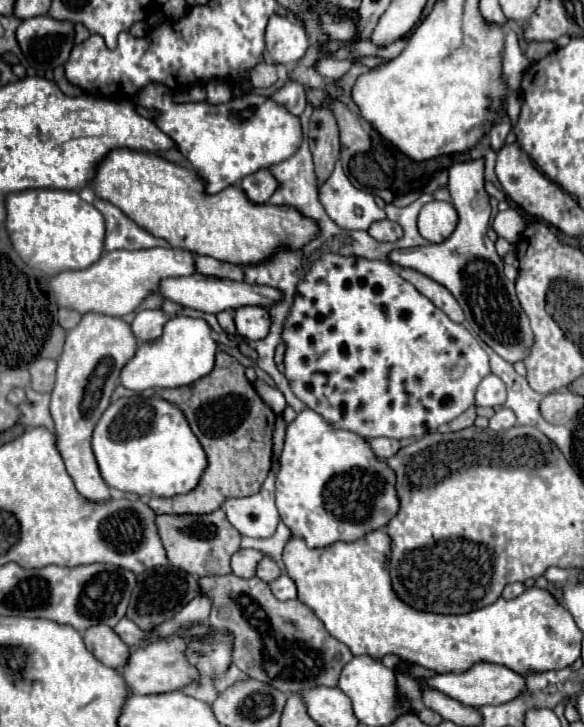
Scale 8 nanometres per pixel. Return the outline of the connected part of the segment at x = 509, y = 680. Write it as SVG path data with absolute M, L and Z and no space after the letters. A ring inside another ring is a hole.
M481 662L475 664L471 670L463 672L463 674L437 674L433 678L427 680L427 684L431 684L431 688L439 688L439 692L467 704L467 706L497 706L497 704L505 704L513 698L517 698L519 694L527 692L525 686L525 678L513 670L509 670L507 666L501 664L489 664L489 662Z

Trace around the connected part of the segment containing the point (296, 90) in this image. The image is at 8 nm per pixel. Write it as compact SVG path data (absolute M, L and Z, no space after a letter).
M289 82L287 86L283 86L275 96L271 96L275 102L283 104L289 108L291 114L301 114L307 106L307 94L305 94L305 86L301 86L299 82Z

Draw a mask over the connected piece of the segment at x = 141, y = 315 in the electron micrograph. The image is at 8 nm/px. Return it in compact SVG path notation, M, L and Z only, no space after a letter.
M161 308L141 310L141 312L137 312L131 328L133 328L133 334L139 338L139 342L147 342L147 340L155 340L163 334L163 326L167 320L169 320L169 316Z

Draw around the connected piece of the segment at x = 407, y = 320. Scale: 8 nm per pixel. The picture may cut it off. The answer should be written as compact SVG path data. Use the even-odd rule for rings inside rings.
M327 254L327 256L321 256L319 260L313 262L309 274L297 286L297 296L293 300L291 314L283 326L283 340L287 344L287 352L285 352L285 360L283 360L285 362L285 376L289 380L293 392L297 394L297 398L303 400L315 412L319 412L327 422L331 422L339 428L347 428L351 432L359 432L361 436L367 436L367 438L387 436L387 438L403 440L403 438L413 438L413 436L419 438L427 432L435 432L441 424L451 422L453 418L457 418L461 412L465 412L469 406L475 404L475 390L477 390L479 382L487 374L491 374L487 352L479 346L479 342L475 340L475 336L467 328L453 322L429 298L425 298L421 292L417 292L417 288L413 284L409 284L407 280L403 280L391 264L385 264L379 260L363 260L363 258L355 258L355 256ZM453 366L459 366L463 370L459 378L451 378L449 370Z

